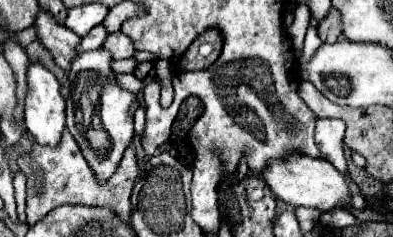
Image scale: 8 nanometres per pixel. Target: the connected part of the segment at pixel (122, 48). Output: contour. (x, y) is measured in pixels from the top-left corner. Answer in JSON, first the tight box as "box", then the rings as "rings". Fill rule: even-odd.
{"box":[104,31,136,59],"rings":[[[122,31],[110,33],[108,39],[106,39],[106,43],[104,43],[104,49],[108,49],[114,59],[128,59],[128,57],[136,55],[134,41],[128,35],[124,35]]]}

